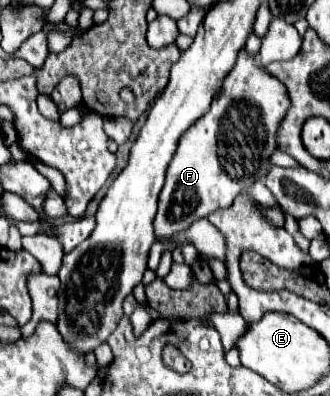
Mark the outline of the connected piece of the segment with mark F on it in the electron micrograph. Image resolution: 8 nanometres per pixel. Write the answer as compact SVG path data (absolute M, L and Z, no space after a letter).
M239 51L237 63L225 77L209 113L181 137L159 195L159 209L153 221L155 241L169 239L179 231L189 229L195 219L231 207L243 189L249 189L263 177L271 167L269 155L277 149L273 139L277 123L281 123L287 109L289 97L285 95L285 85L271 75L265 75L263 67L255 65L251 55Z

